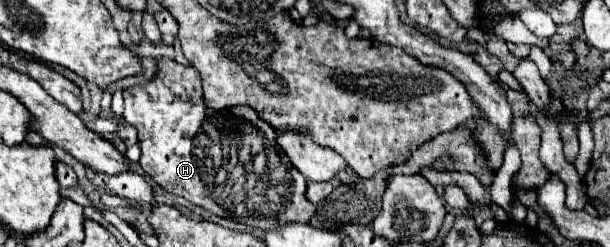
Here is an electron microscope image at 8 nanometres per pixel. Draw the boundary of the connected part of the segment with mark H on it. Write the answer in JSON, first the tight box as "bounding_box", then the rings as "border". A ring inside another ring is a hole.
{"bounding_box":[123,59,315,231],"border":[[[159,59],[159,73],[147,85],[129,87],[123,91],[123,119],[139,133],[141,169],[159,183],[165,191],[179,195],[213,215],[233,219],[237,223],[259,227],[263,231],[277,229],[287,223],[307,223],[315,205],[305,197],[307,179],[291,165],[289,157],[275,143],[275,131],[249,107],[237,105],[223,111],[207,109],[201,101],[201,77],[193,65],[179,65],[171,59]],[[257,181],[265,191],[257,193]]]}

